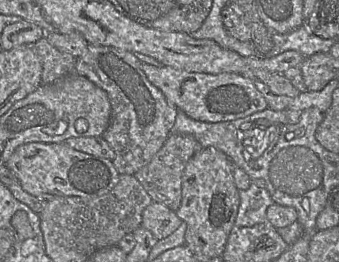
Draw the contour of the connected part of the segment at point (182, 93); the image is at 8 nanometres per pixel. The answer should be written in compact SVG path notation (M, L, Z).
M142 63L141 68L150 83L157 87L174 107L197 121L209 123L233 121L268 108L266 99L253 82L241 74L189 72L147 63Z

